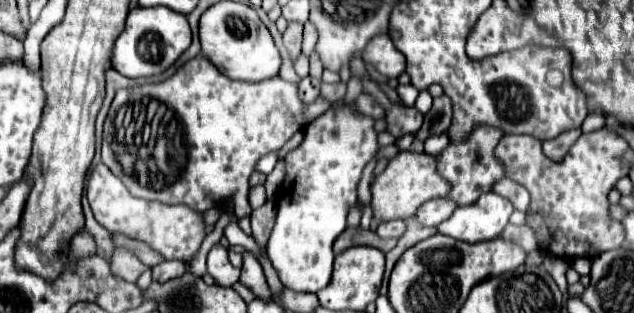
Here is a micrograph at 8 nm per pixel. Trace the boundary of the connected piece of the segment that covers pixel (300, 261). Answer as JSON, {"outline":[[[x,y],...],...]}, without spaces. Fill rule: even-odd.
{"outline":[[[338,101],[306,127],[304,141],[284,157],[286,177],[276,199],[278,201],[276,225],[266,245],[268,259],[272,261],[284,287],[304,293],[318,293],[328,285],[334,263],[332,243],[346,229],[346,217],[350,205],[356,203],[356,189],[362,177],[362,169],[366,167],[366,163],[376,159],[378,149],[380,145],[378,145],[378,133],[374,129],[374,119],[362,115],[354,103],[348,105],[344,101]]]}

